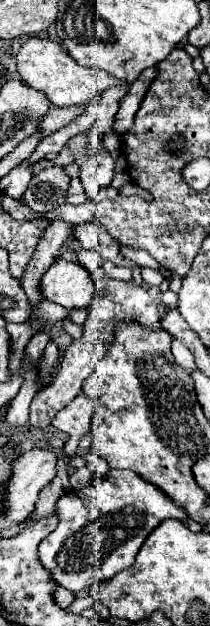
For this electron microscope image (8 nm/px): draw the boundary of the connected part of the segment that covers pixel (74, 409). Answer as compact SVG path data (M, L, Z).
M84 393L76 395L74 401L58 412L56 419L52 421L52 425L58 431L68 433L68 441L64 443L66 449L66 457L74 457L76 455L76 447L80 443L80 439L90 431L90 419L94 415L94 405L92 399Z

